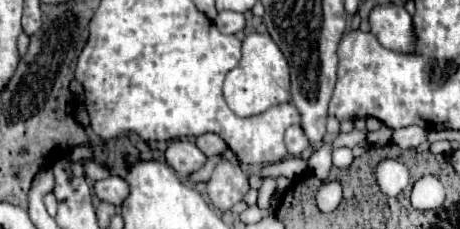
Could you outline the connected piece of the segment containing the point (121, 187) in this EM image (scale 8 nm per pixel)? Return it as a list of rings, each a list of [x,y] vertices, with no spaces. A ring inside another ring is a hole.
[[[113,175],[113,177],[107,177],[103,181],[97,181],[93,185],[93,193],[101,201],[107,201],[107,203],[113,203],[119,207],[123,203],[123,199],[129,195],[129,185],[121,177]]]

